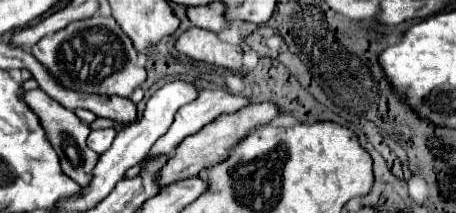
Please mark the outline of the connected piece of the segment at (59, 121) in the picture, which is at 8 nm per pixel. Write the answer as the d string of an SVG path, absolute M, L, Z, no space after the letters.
M40 88L36 90L30 90L24 94L24 102L30 106L30 110L38 116L40 120L40 126L44 128L46 132L46 138L50 140L52 148L56 150L58 158L60 158L60 164L62 164L62 170L64 174L68 174L74 182L78 182L80 186L88 184L88 180L92 178L92 168L96 166L96 160L98 160L98 154L92 152L88 146L86 146L86 138L90 134L90 126L86 126L84 122L78 120L78 116L60 106L56 100L52 100L46 92L42 92Z

